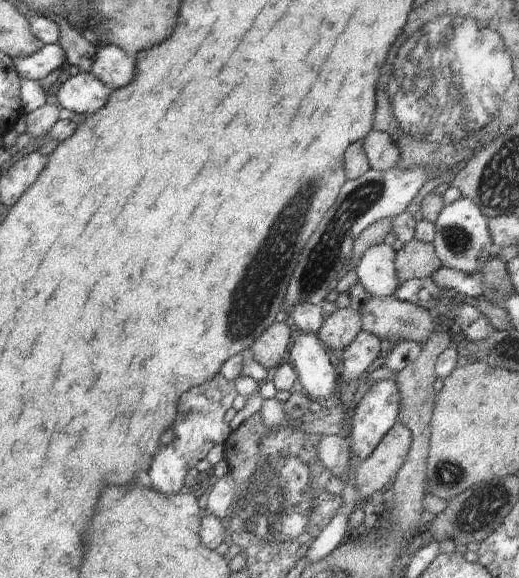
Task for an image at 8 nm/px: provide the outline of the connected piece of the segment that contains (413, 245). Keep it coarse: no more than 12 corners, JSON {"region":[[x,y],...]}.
{"region":[[413,238],[396,251],[401,283],[442,267],[434,245]]}

